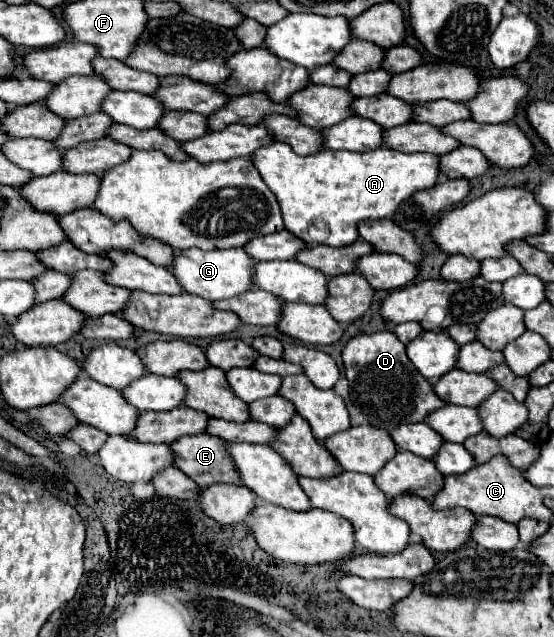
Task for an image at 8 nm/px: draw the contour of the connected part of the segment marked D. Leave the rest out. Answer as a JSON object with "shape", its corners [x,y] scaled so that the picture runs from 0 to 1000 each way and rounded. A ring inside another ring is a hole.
{"shape":[[[708,520],[635,529],[617,551],[617,564],[625,595],[632,598],[635,636],[682,673],[708,677],[729,664],[769,661],[780,645],[805,636],[736,564],[733,542]]]}

